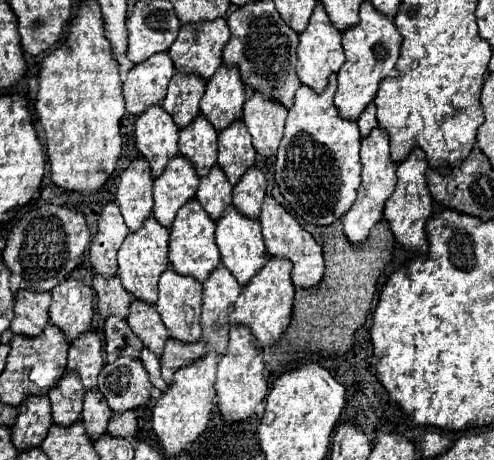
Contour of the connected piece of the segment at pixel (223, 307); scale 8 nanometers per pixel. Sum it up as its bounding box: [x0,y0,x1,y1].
[201,264,241,356]

